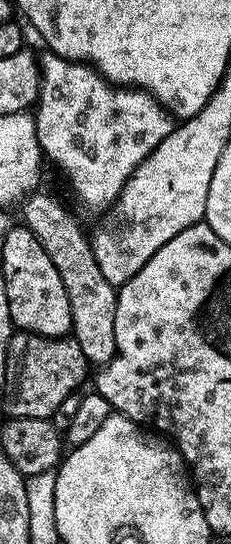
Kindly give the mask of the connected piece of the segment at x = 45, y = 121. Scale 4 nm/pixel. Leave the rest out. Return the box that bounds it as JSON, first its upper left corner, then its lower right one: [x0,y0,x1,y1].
[34,50,173,210]

